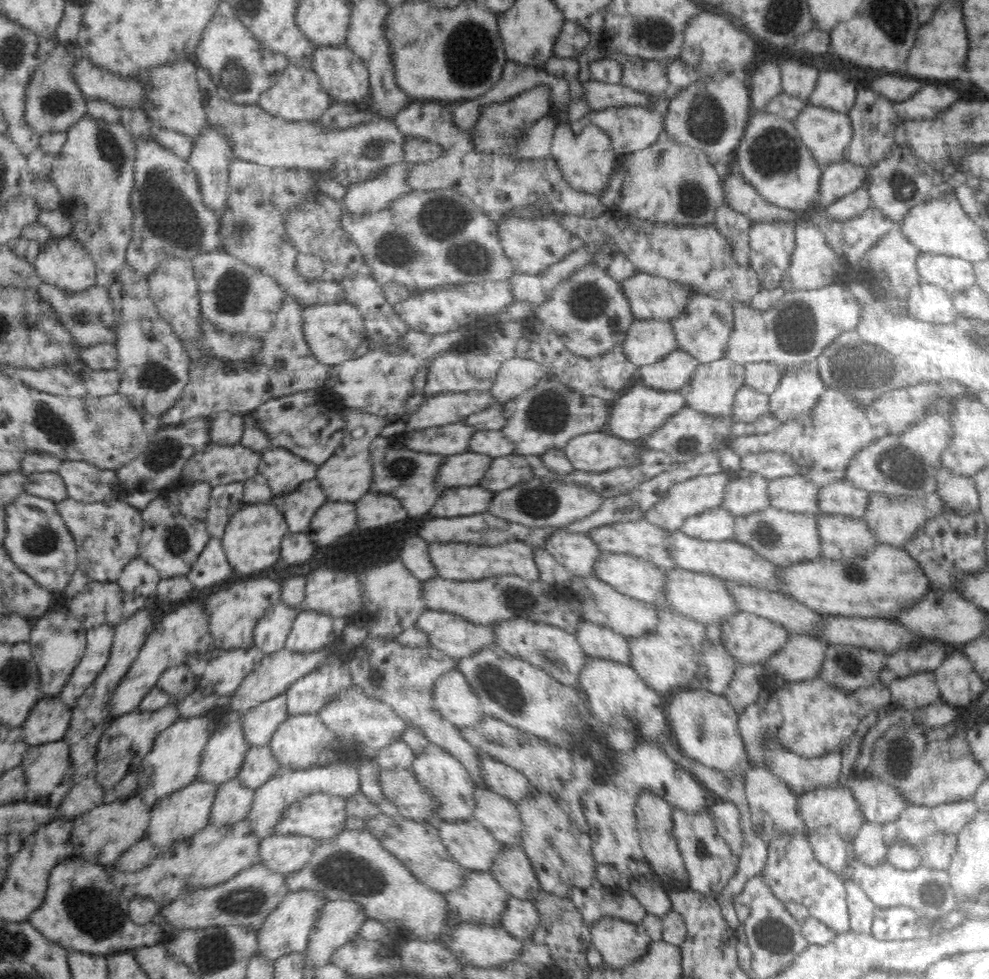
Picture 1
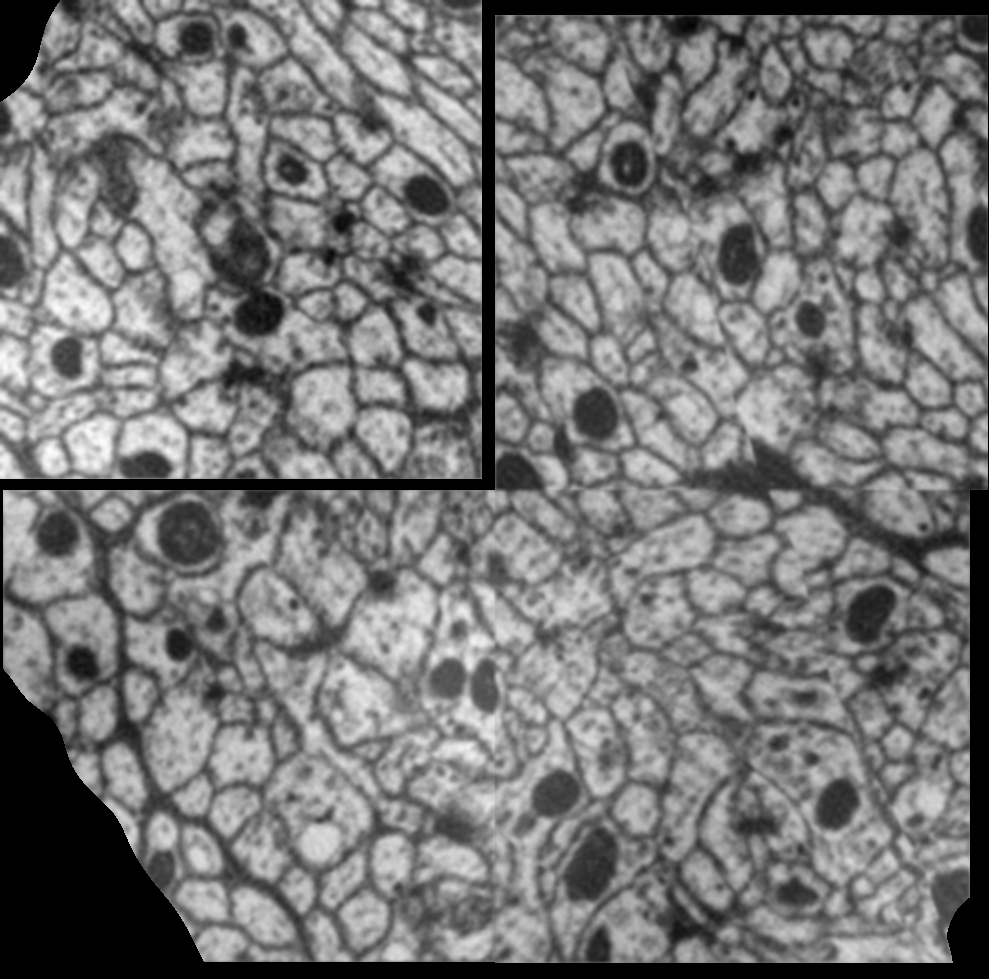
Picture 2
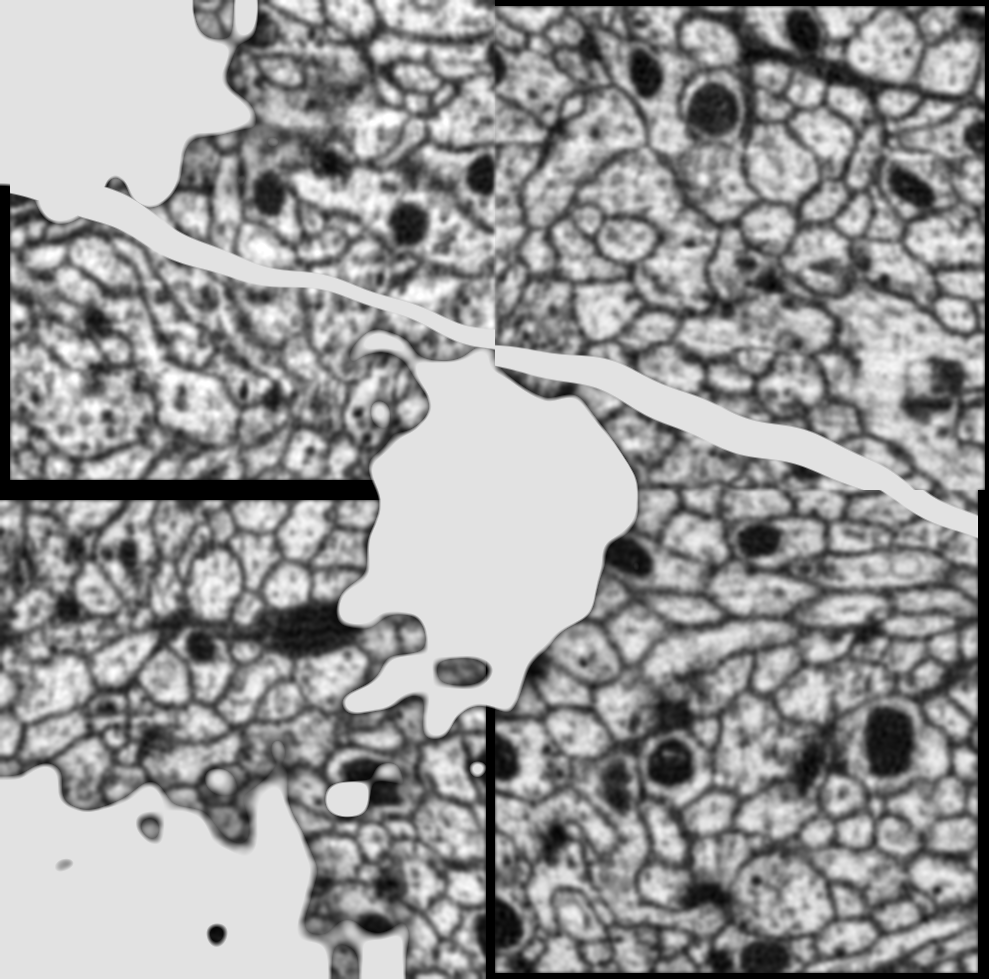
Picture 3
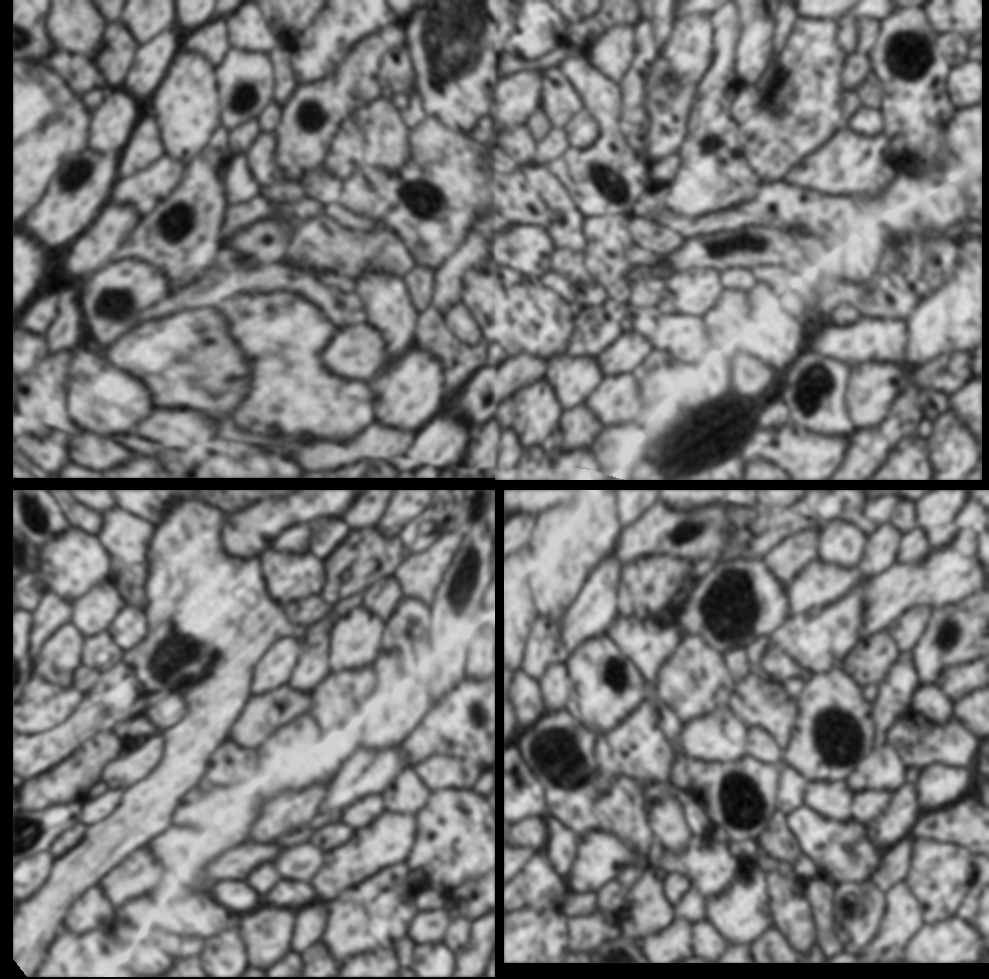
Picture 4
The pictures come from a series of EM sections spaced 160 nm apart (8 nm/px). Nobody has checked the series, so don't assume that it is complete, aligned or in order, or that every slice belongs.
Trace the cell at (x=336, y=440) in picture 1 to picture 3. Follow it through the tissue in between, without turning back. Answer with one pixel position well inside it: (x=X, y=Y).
(x=308, y=453)

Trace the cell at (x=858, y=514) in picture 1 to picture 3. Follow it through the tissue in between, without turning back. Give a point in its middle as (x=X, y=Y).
(x=815, y=500)

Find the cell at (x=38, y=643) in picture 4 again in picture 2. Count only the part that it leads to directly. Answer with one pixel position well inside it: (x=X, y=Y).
(x=45, y=247)

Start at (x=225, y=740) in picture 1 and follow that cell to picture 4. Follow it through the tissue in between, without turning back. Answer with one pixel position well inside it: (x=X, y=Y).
(x=937, y=510)

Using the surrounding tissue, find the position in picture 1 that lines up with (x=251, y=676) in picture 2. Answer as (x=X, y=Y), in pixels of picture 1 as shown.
(x=572, y=75)

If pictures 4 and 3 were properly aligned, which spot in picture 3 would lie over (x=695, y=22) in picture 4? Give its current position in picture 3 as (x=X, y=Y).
(x=90, y=261)

